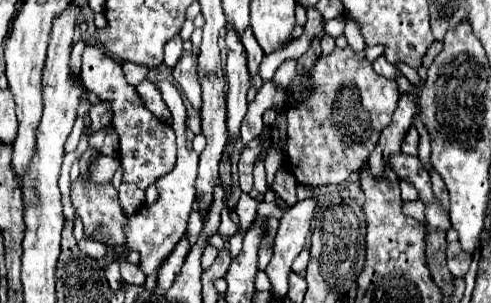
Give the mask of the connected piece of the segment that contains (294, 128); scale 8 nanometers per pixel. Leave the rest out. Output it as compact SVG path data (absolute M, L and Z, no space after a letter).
M349 47L335 49L329 57L319 57L311 69L315 81L313 95L297 107L287 107L287 167L301 185L313 185L313 189L326 185L345 185L353 171L359 171L371 151L375 149L381 129L385 129L399 103L399 87L393 79L377 75L365 53L355 53Z

